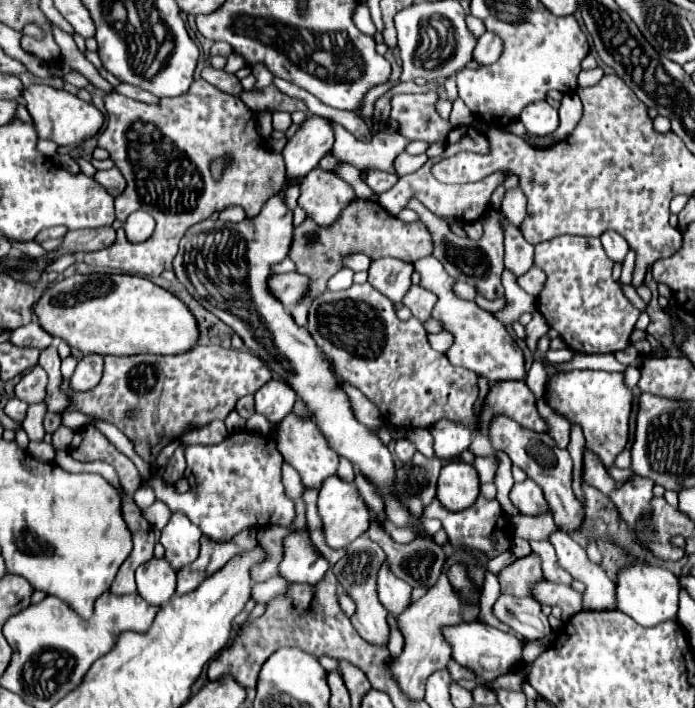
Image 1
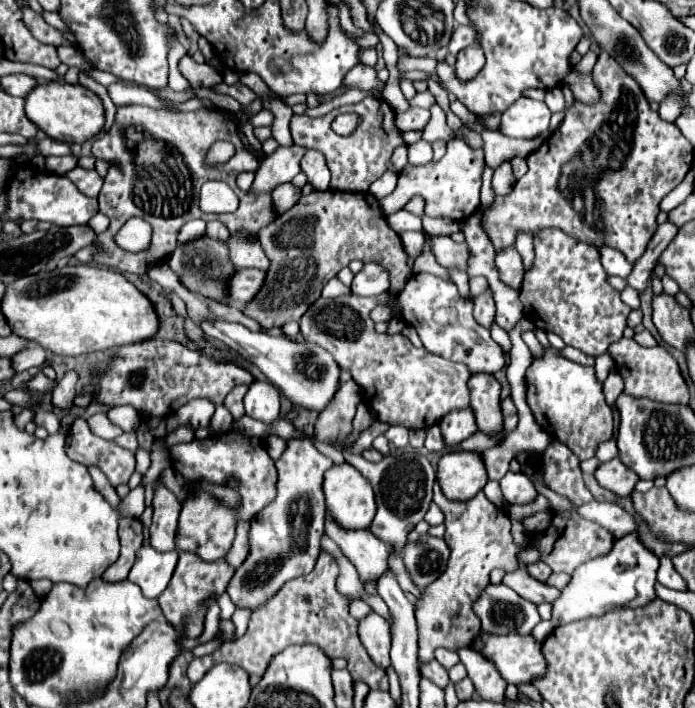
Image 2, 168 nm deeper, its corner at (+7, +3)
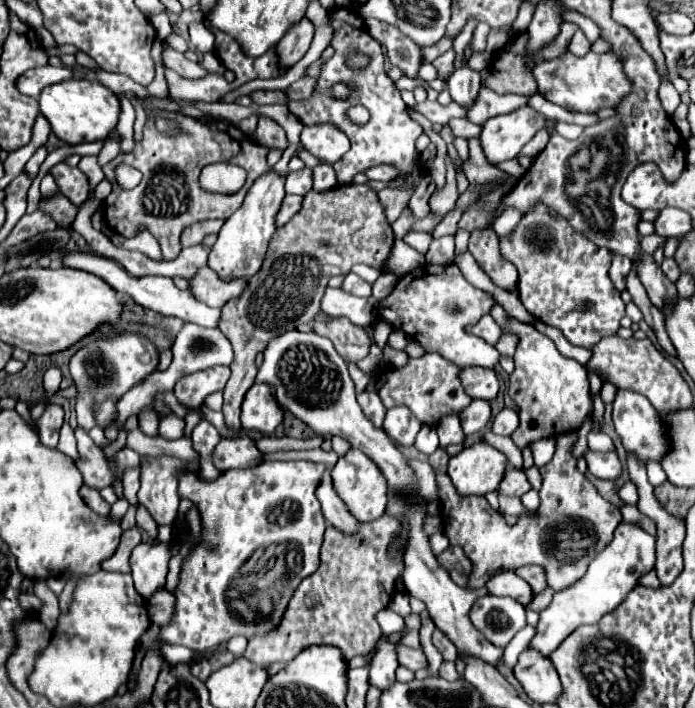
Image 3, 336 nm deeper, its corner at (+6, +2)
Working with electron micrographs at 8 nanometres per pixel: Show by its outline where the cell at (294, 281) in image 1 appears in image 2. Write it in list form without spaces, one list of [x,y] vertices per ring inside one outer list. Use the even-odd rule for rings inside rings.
[[[246,268],[246,270],[236,270],[236,274],[228,280],[228,300],[246,304],[254,298],[254,294],[260,290],[264,282],[266,272],[256,270],[256,268]]]

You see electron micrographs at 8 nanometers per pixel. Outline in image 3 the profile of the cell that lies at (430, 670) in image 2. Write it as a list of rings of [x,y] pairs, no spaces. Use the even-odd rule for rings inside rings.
[[[397,645],[397,655],[399,655],[399,663],[409,667],[411,671],[419,671],[419,669],[429,667],[423,649],[409,649],[409,647],[403,647],[403,645]]]

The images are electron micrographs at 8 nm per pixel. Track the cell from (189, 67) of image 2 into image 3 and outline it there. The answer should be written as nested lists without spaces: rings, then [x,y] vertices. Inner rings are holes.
[[[167,49],[167,51],[163,53],[163,61],[165,61],[165,65],[167,65],[169,69],[177,71],[177,73],[179,73],[181,77],[185,77],[185,79],[201,79],[201,77],[207,75],[207,71],[205,71],[199,63],[189,61],[185,55],[177,53],[175,49]]]

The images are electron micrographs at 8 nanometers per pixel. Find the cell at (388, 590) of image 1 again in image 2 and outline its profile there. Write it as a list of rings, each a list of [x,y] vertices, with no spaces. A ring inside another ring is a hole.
[[[326,514],[326,536],[338,544],[362,580],[378,580],[388,568],[388,548],[370,530],[344,530]]]

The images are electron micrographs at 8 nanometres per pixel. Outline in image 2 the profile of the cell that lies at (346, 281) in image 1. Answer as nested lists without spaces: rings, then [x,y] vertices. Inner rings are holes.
[[[332,278],[322,290],[324,298],[338,298],[338,296],[344,296],[344,294],[350,294],[350,288],[344,286],[338,278]]]

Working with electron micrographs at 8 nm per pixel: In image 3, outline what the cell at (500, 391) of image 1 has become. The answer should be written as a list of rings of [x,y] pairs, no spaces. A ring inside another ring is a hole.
[[[501,409],[499,415],[493,419],[493,433],[495,435],[511,435],[519,425],[519,413],[515,409]]]

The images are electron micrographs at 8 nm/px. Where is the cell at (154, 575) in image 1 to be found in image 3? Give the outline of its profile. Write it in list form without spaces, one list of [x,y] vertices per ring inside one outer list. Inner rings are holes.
[[[141,543],[131,553],[131,575],[137,593],[149,599],[155,591],[165,587],[169,573],[171,549],[167,543]]]

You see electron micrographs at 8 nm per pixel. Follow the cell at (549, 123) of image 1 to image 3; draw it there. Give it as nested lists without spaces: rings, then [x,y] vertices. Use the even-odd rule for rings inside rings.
[[[531,105],[519,107],[511,113],[491,117],[483,123],[481,147],[491,165],[513,159],[537,131],[547,129],[547,119]]]

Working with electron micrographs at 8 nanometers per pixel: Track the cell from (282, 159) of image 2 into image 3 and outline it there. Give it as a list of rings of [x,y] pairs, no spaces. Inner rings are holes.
[[[275,169],[263,173],[247,191],[243,207],[231,215],[225,225],[219,231],[219,237],[211,249],[209,255],[209,265],[213,271],[217,271],[223,279],[233,279],[233,277],[251,277],[261,269],[267,243],[275,231],[275,213],[285,197],[283,191],[285,177],[277,173]]]

